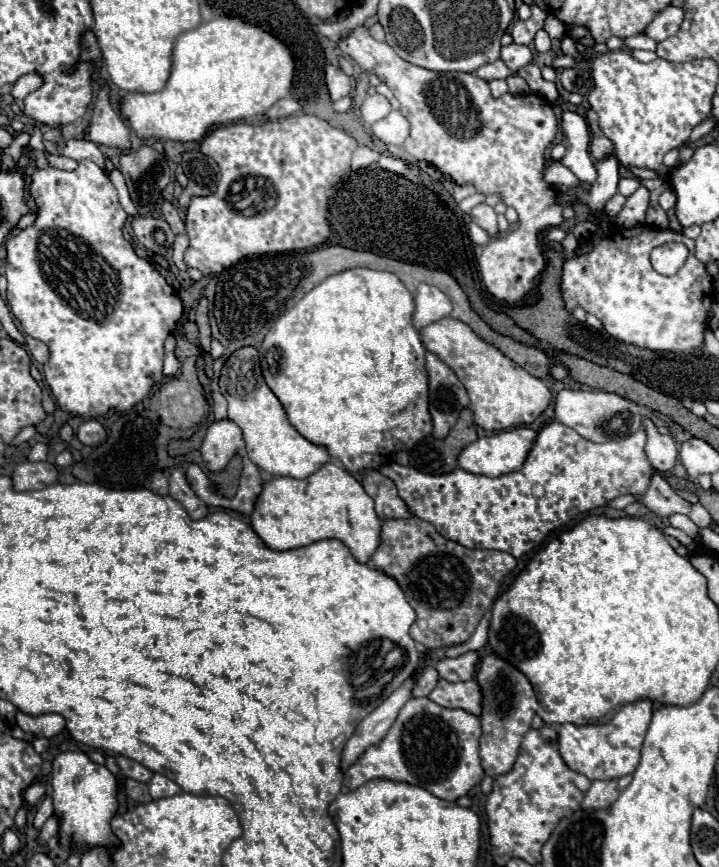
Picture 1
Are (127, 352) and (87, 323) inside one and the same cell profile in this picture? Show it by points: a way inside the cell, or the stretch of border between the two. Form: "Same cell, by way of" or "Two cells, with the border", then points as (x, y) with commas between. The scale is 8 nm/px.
Same cell, by way of (107, 340)

